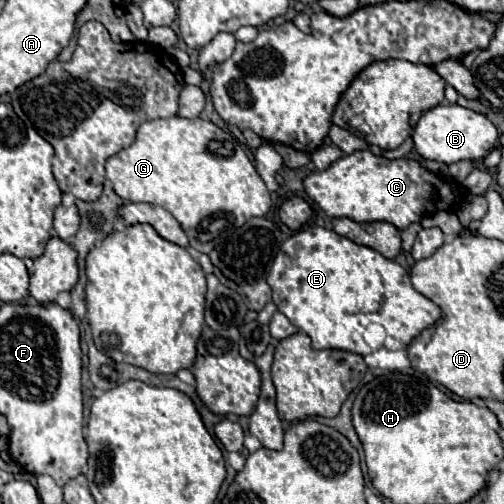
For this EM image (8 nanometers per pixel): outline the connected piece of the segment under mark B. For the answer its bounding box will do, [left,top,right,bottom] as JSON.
[412,104,498,164]

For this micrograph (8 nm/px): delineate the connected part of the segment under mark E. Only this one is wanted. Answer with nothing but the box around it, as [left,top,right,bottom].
[268,226,442,356]

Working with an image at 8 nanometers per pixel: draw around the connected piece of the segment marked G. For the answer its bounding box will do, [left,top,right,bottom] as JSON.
[106,116,272,254]

